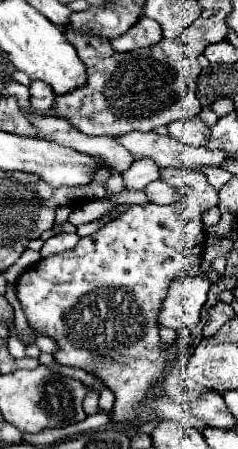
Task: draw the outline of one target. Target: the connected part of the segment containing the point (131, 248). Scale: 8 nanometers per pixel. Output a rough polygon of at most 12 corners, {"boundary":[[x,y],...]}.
{"boundary":[[218,190],[130,206],[16,280],[54,360],[138,424],[172,368],[158,314],[200,274]]}

